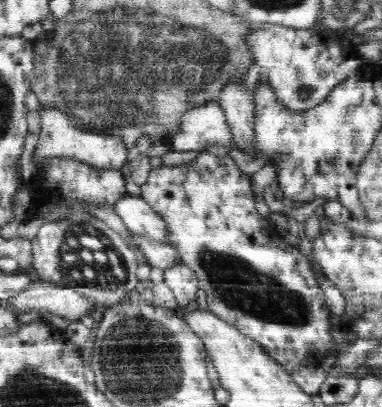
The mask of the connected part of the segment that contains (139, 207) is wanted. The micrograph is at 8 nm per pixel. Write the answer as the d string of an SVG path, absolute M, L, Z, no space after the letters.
M127 194L116 203L113 209L131 233L143 235L152 241L168 241L164 218L154 212L152 206L141 197Z

